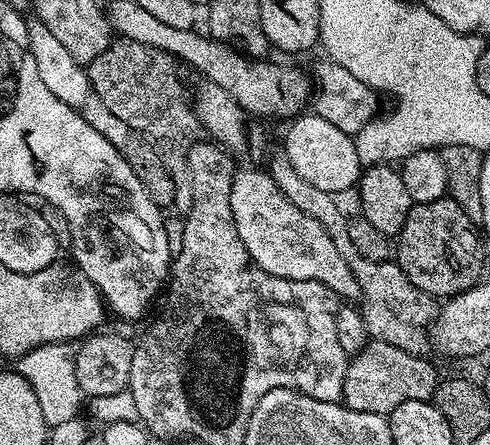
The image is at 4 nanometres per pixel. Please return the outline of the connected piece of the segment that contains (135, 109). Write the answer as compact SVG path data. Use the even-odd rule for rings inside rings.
M116 38L93 62L86 64L90 90L105 103L106 108L125 121L132 132L138 133L142 138L151 140L155 144L161 161L167 163L169 173L174 177L176 184L174 210L186 213L191 207L191 185L187 178L187 154L191 146L197 142L201 128L199 118L195 115L192 96L189 87L183 84L179 76L180 64L175 56L165 53L161 49L153 49L149 45L141 45L137 41Z

